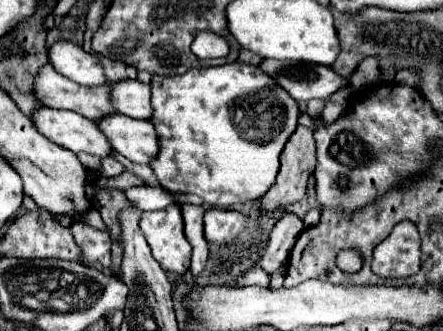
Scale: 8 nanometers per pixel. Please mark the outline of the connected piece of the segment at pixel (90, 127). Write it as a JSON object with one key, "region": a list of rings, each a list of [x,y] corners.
{"region":[[[42,107],[40,111],[34,111],[34,127],[50,141],[74,153],[90,153],[106,159],[114,151],[98,125],[78,113]]]}

